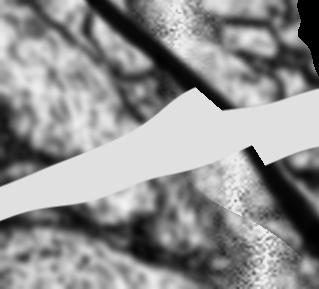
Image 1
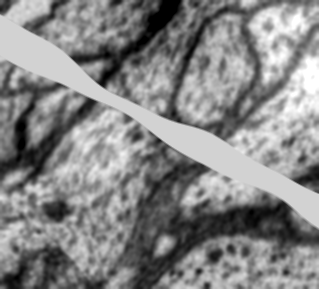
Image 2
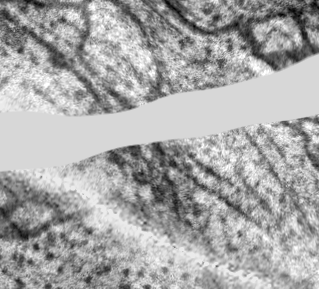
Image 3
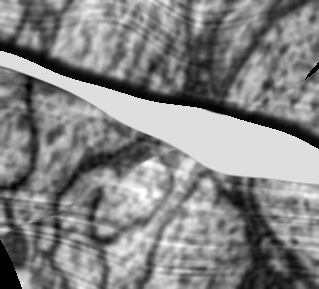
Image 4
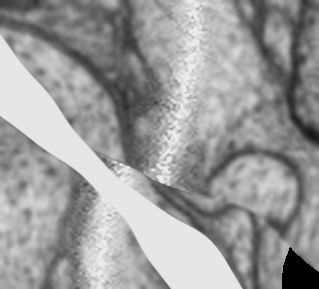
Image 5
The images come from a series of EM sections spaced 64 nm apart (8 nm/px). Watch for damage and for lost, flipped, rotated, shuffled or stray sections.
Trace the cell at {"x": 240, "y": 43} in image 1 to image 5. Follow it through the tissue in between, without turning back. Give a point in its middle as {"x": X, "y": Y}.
{"x": 278, "y": 41}

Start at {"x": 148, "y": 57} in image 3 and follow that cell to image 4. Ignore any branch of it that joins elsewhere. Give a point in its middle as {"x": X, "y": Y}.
{"x": 131, "y": 189}

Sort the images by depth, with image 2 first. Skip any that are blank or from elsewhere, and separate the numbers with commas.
2, 5, 3, 1, 4

